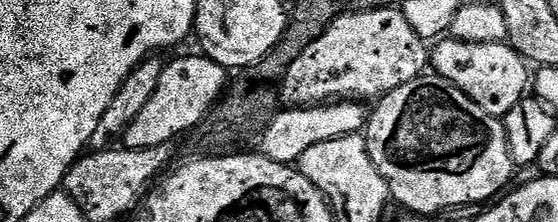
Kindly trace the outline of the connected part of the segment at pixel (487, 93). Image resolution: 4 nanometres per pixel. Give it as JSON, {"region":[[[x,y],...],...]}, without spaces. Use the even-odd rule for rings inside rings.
{"region":[[[440,39],[431,50],[430,65],[435,76],[444,77],[450,83],[454,83],[454,87],[461,89],[470,99],[474,99],[474,103],[478,103],[482,111],[501,119],[515,105],[525,100],[524,88],[527,85],[529,88],[530,85],[529,66],[511,45],[503,41],[466,43],[455,39]]]}

